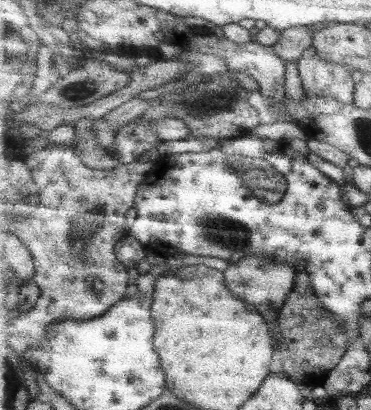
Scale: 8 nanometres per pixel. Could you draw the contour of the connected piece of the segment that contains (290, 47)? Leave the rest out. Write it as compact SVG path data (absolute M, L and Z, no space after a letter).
M292 27L282 31L281 39L274 47L285 63L301 61L304 53L314 47L314 33L317 27Z

